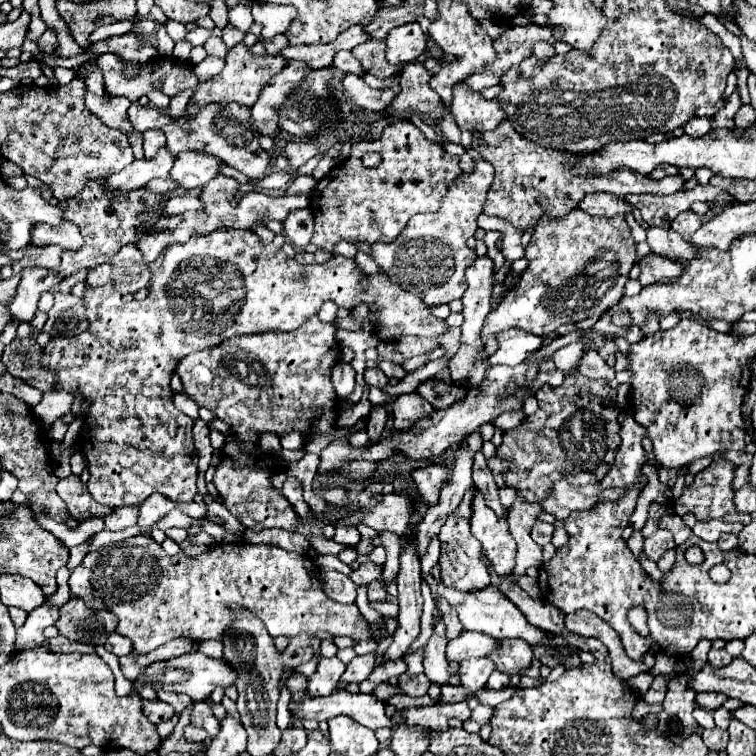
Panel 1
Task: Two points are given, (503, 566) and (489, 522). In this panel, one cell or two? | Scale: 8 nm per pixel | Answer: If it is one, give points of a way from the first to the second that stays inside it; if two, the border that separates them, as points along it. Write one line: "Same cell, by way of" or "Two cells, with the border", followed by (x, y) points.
Same cell, by way of (496, 544)

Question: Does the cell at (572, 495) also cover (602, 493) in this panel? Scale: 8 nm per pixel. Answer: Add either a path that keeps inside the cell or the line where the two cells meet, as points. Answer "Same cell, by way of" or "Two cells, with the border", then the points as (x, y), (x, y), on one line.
Same cell, by way of (587, 491)

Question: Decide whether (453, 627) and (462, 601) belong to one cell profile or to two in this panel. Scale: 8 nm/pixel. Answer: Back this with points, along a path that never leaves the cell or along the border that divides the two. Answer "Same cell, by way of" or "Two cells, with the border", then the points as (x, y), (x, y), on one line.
Two cells, with the border (436, 600), (439, 598), (443, 598), (449, 602), (450, 606), (452, 606), (452, 608), (454, 608), (454, 610), (458, 613), (464, 631)

